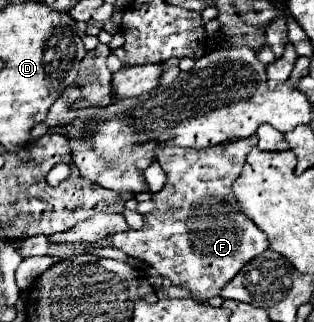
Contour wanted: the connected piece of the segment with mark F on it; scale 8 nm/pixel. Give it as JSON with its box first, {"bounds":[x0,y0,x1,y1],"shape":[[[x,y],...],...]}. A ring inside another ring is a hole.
{"bounds":[21,136,269,302],"shape":[[[251,136],[249,140],[233,140],[229,144],[217,144],[213,148],[177,148],[173,144],[157,144],[155,154],[157,162],[167,174],[167,182],[161,192],[153,194],[153,200],[157,200],[157,208],[153,214],[145,216],[145,228],[141,230],[127,230],[127,232],[117,232],[109,234],[107,238],[99,240],[97,244],[53,244],[49,236],[31,236],[21,242],[21,254],[27,256],[53,256],[53,258],[73,258],[77,254],[83,254],[91,248],[105,248],[113,246],[123,250],[125,254],[145,260],[149,266],[153,266],[161,276],[169,278],[173,286],[183,286],[191,292],[191,300],[195,302],[207,302],[213,296],[221,296],[221,288],[237,276],[237,272],[255,256],[265,252],[269,248],[269,242],[265,234],[239,212],[239,206],[235,202],[231,184],[237,180],[241,174],[241,168],[245,164],[245,158],[249,150],[257,144],[257,136]]]}

